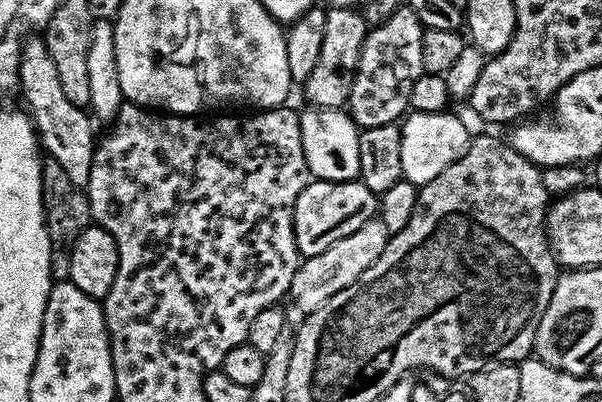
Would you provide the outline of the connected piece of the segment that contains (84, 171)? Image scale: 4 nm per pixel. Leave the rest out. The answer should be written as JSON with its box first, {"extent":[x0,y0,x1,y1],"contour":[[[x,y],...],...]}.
{"extent":[18,39,97,188],"contour":[[[28,39],[23,45],[18,91],[23,92],[24,98],[27,99],[26,107],[44,151],[50,159],[61,163],[62,170],[72,179],[74,185],[85,188],[92,170],[92,156],[97,143],[97,136],[93,134],[92,117],[84,109],[73,106],[69,98],[65,98],[65,90],[61,90],[61,78],[57,74],[57,65],[49,54],[46,39],[35,39]]]}

